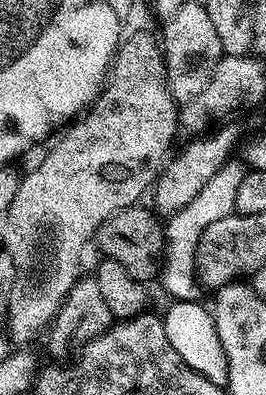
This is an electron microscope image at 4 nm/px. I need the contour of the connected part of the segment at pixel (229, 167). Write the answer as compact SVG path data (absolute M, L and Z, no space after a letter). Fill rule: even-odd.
M230 158L219 168L218 174L210 178L209 182L195 195L182 210L171 213L166 220L166 255L162 269L162 281L164 288L172 295L173 301L196 300L197 283L194 281L194 261L196 259L196 246L210 222L218 222L218 218L226 218L233 215L235 191L242 182L246 168L236 158Z

